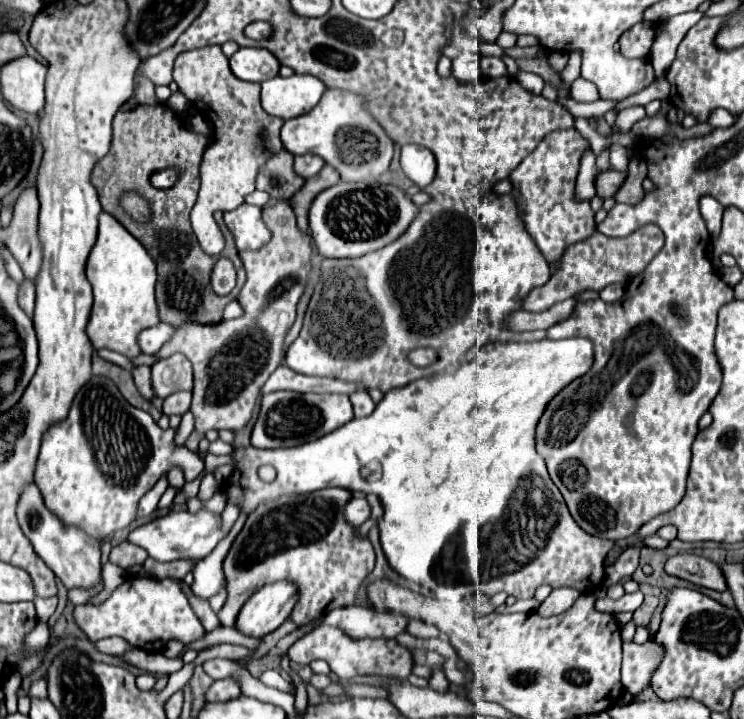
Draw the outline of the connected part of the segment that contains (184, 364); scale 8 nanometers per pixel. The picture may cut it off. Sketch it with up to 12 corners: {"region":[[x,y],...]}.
{"region":[[183,354],[151,366],[157,398],[193,388],[191,362]]}

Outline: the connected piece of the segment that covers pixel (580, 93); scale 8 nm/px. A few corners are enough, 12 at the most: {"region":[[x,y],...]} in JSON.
{"region":[[577,78],[571,84],[571,98],[595,102],[599,92],[593,82]]}

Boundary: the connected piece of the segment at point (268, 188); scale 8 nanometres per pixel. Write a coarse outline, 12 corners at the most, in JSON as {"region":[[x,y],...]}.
{"region":[[281,150],[259,168],[255,186],[289,200],[305,180]]}

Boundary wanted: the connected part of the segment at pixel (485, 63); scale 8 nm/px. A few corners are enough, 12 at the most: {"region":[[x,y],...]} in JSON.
{"region":[[481,58],[485,76],[497,78],[507,74],[501,58]]}

